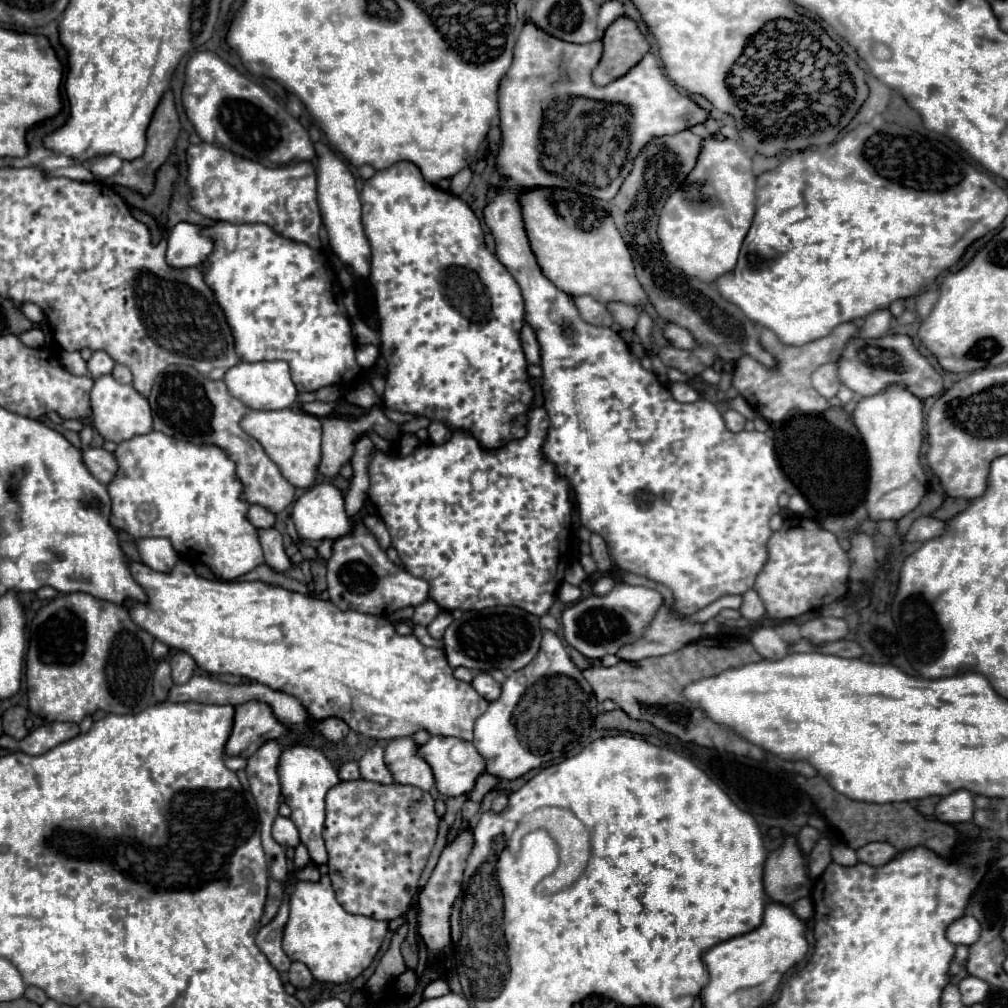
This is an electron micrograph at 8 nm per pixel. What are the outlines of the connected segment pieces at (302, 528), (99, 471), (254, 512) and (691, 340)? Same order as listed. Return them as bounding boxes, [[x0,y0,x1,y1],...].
[[291,483,351,541],[83,449,119,485],[247,505,275,527],[665,325,699,349]]

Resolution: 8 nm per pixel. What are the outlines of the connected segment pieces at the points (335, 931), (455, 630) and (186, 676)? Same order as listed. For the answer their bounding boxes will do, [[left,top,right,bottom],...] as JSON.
[[283,875,387,985],[443,607,543,671],[169,651,195,685]]

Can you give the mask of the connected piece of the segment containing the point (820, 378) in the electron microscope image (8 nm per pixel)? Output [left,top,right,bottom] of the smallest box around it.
[811,361,841,399]

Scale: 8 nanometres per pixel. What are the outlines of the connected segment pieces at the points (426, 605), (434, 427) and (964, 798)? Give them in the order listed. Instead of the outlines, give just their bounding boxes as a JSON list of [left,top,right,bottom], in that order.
[[411,599,441,627],[427,421,451,445],[935,789,973,823]]

